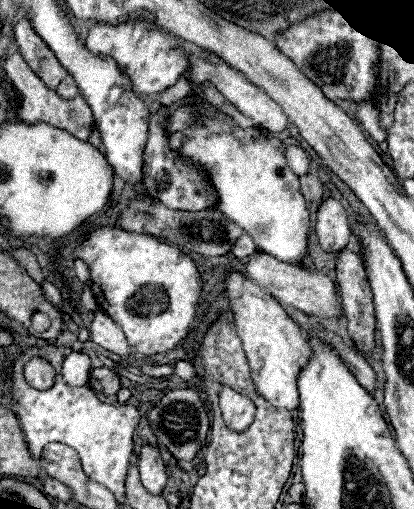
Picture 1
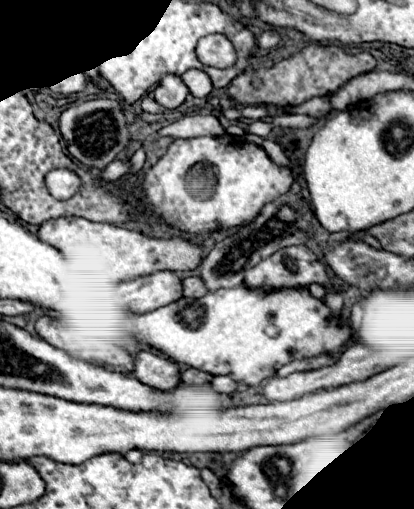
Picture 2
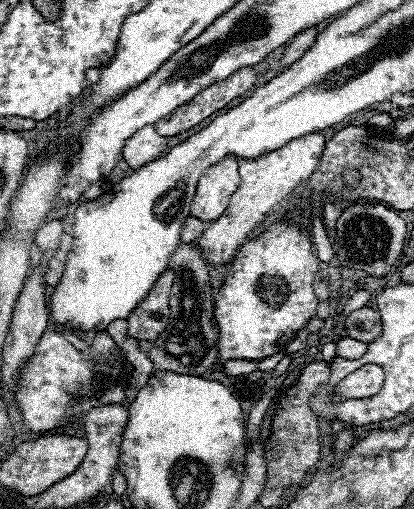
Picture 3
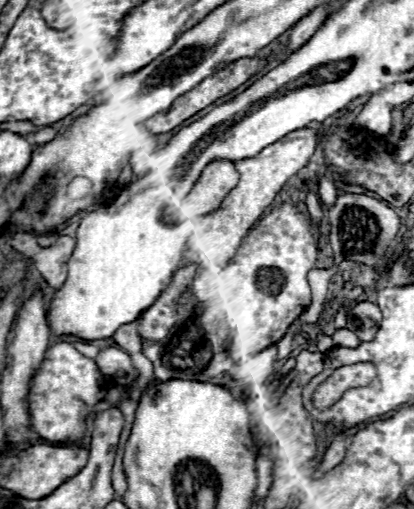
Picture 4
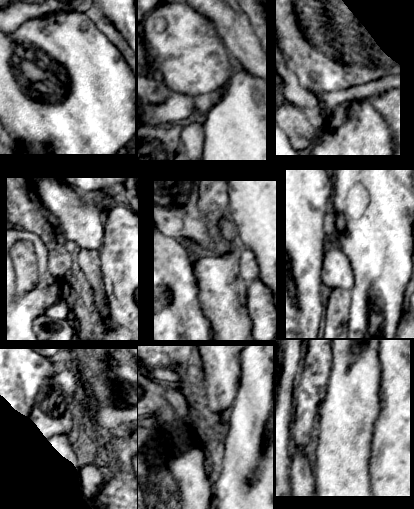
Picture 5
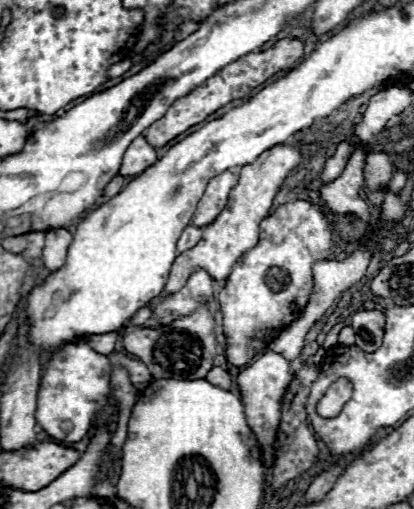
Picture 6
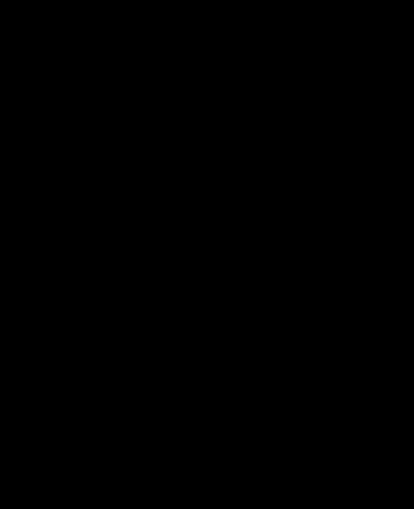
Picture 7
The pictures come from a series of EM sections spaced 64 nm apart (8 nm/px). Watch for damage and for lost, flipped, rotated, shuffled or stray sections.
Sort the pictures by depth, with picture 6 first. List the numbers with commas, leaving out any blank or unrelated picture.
6, 5, 4, 3, 2, 1

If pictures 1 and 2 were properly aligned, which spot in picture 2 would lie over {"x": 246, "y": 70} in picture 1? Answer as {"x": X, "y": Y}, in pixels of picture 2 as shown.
{"x": 329, "y": 398}

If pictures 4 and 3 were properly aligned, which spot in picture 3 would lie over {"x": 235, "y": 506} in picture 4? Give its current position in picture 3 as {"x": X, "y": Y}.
{"x": 231, "y": 500}

